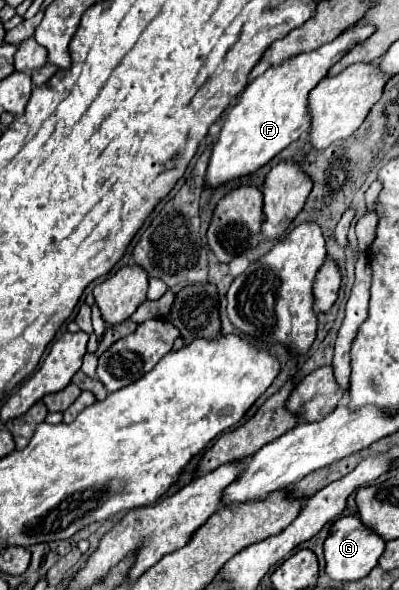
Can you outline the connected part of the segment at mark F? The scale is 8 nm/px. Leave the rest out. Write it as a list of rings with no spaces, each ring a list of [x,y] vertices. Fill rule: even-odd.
[[[354,25],[352,29],[340,33],[334,41],[300,55],[286,59],[280,65],[272,65],[258,79],[254,79],[240,95],[238,105],[232,107],[220,137],[212,149],[208,163],[208,185],[218,187],[230,179],[238,179],[266,165],[276,153],[296,141],[302,133],[310,129],[308,113],[308,93],[318,85],[320,79],[328,75],[328,69],[340,61],[354,45],[362,43],[374,33],[374,25]]]

